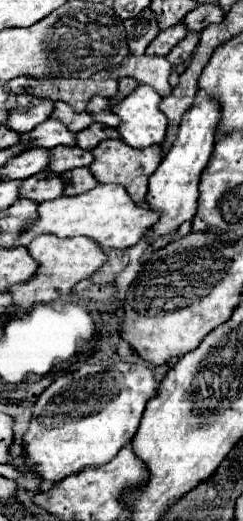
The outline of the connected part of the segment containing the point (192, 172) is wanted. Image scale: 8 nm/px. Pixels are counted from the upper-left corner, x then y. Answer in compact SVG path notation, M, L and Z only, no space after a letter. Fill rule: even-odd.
M199 96L191 110L181 120L179 134L171 146L171 150L161 160L159 168L149 178L149 192L147 192L147 204L151 210L159 210L159 222L147 234L143 236L147 242L155 242L157 238L163 238L171 232L177 232L177 228L193 220L197 212L197 198L199 198L199 176L203 168L209 162L209 156L213 152L215 134L217 134L217 122L219 122L219 104L207 96Z

